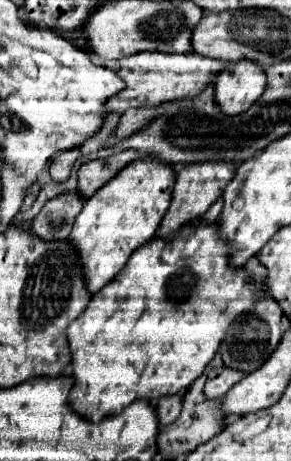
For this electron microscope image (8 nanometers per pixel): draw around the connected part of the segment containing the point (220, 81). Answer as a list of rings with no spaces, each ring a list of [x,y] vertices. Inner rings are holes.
[[[239,59],[215,77],[215,99],[223,113],[247,111],[265,91],[267,75],[257,61]]]

